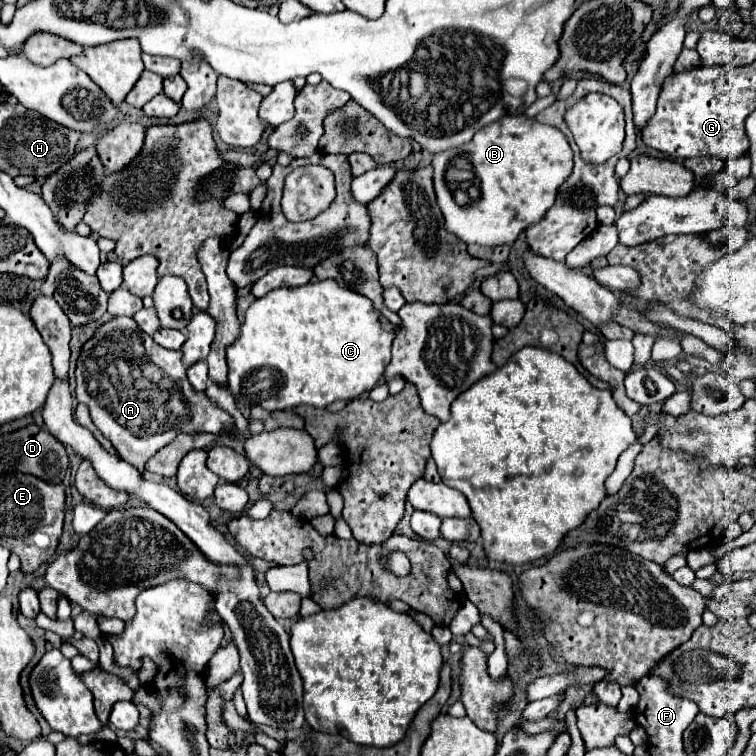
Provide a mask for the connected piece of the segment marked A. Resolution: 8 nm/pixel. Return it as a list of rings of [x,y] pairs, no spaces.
[[[121,316],[113,318],[97,328],[97,332],[87,340],[81,348],[75,368],[77,390],[75,396],[79,402],[89,406],[91,418],[95,426],[109,438],[119,452],[119,456],[127,462],[133,462],[141,472],[145,470],[145,462],[163,446],[167,446],[177,434],[187,432],[213,432],[217,434],[221,428],[235,428],[233,418],[219,410],[205,392],[195,392],[185,376],[185,364],[181,360],[181,350],[163,350],[163,346],[155,344],[149,334],[143,334],[133,318]]]

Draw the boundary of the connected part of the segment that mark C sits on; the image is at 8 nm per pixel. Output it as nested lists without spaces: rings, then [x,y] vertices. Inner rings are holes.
[[[323,280],[299,288],[277,288],[249,306],[239,338],[227,346],[227,388],[247,408],[259,404],[271,412],[301,404],[327,408],[337,400],[353,400],[381,380],[391,362],[393,336],[393,324],[379,316],[371,300],[341,288],[337,282]]]

